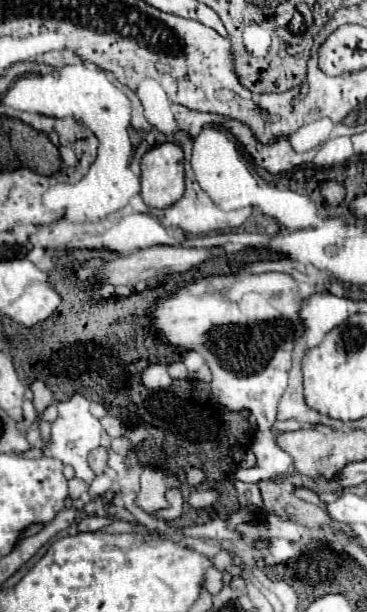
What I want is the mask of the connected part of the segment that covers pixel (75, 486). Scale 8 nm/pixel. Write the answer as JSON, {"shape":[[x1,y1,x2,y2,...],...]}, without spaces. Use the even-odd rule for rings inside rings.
{"shape":[[77,477,69,481,69,497,71,497,71,499,81,497,83,493,87,493,87,489,89,489,89,483,85,483,85,481,77,479]]}

